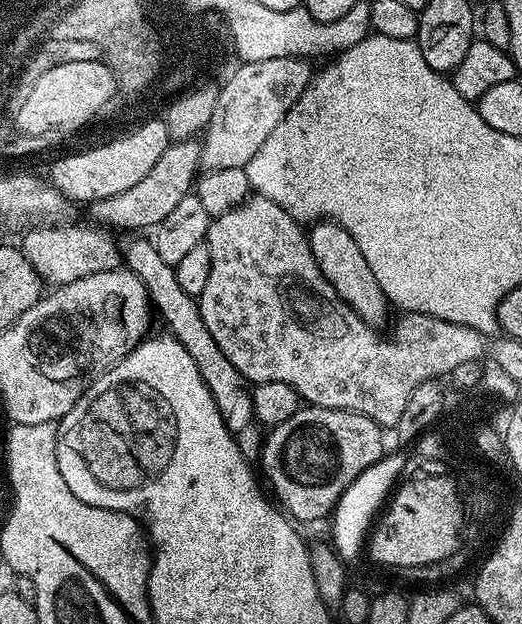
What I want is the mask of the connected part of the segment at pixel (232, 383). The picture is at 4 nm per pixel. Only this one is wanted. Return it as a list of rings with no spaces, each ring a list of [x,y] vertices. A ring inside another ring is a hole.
[[[129,236],[121,246],[121,257],[124,265],[144,284],[149,293],[150,301],[161,313],[161,318],[166,322],[173,337],[187,348],[187,352],[195,360],[199,368],[199,376],[203,376],[205,383],[209,385],[209,391],[213,394],[215,404],[219,412],[225,417],[229,429],[233,431],[233,437],[237,439],[241,455],[253,460],[260,455],[263,445],[263,430],[253,417],[253,396],[250,387],[246,385],[241,373],[219,352],[219,344],[211,340],[211,332],[207,332],[207,324],[203,324],[201,307],[198,299],[192,294],[183,292],[183,288],[177,279],[174,267],[167,264],[167,260],[161,259],[159,252],[153,247],[152,241],[145,236]]]

